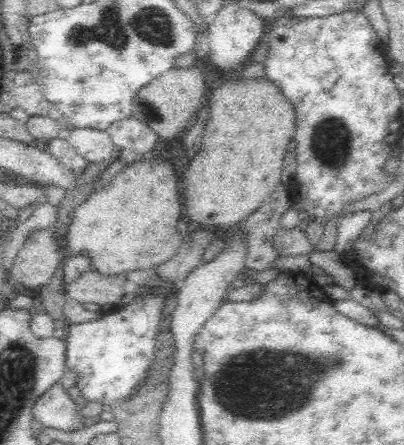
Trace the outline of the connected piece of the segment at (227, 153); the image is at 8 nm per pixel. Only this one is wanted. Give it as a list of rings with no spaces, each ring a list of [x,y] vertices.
[[[267,78],[229,80],[209,90],[202,147],[182,172],[184,223],[226,234],[260,209],[281,183],[284,153],[295,127],[293,110]]]

